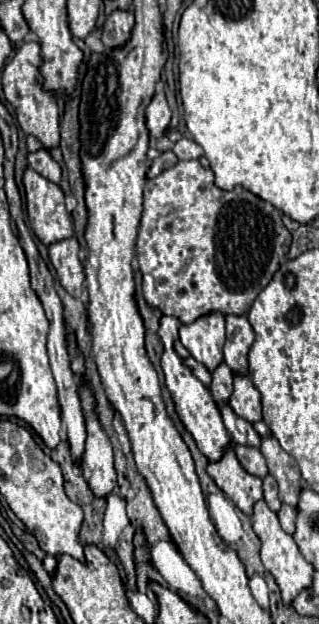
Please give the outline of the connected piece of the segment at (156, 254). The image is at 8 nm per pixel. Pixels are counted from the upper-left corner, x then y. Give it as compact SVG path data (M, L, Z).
M178 161L174 167L162 171L158 177L148 179L146 187L144 187L144 211L142 211L142 221L140 221L140 231L138 231L138 239L136 239L136 251L138 251L138 263L140 263L140 271L142 271L142 291L146 301L152 307L158 307L164 315L174 315L178 317L182 323L192 323L194 319L212 313L212 311L222 311L222 313L234 313L234 315L242 315L248 313L250 305L254 303L254 299L258 297L258 293L270 283L270 279L274 277L274 273L280 267L280 261L286 257L290 247L290 233L286 231L284 223L282 223L282 213L262 201L260 197L252 195L250 191L246 191L244 187L236 187L234 191L222 191L214 185L214 173L210 169L204 169L200 165L200 161Z

